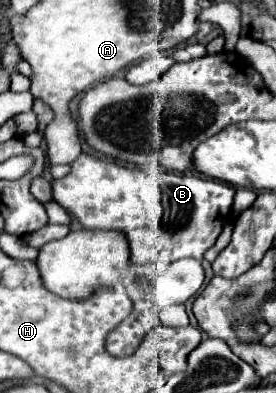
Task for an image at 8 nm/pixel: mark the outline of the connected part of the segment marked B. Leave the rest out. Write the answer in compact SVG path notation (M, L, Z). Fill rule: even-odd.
M81 154L75 162L71 162L71 172L61 178L61 180L53 180L53 200L57 204L61 204L69 216L77 218L79 224L87 230L119 230L127 236L127 242L129 242L129 250L131 250L131 264L171 264L171 262L177 262L181 258L197 258L197 260L203 260L203 254L215 244L217 236L221 234L223 230L223 224L227 222L229 218L229 212L231 212L231 204L233 204L233 196L235 196L235 188L219 182L219 180L211 180L210 177L199 174L196 170L193 170L193 160L191 156L191 168L185 170L185 172L173 172L173 170L167 170L163 168L157 160L149 162L149 164L134 164L135 167L127 168L127 166L119 166L113 159L108 158L95 158L95 156L89 156L89 154Z

